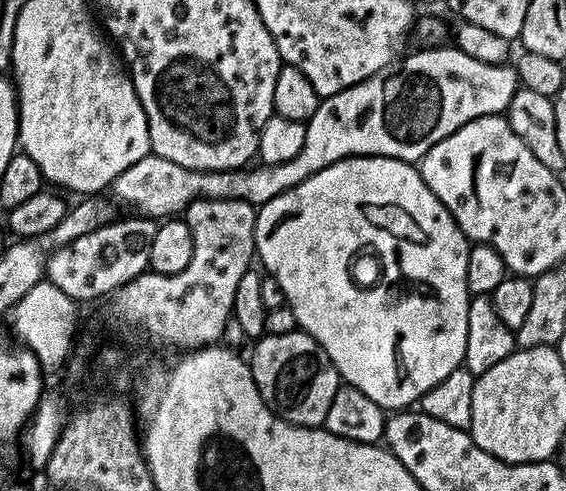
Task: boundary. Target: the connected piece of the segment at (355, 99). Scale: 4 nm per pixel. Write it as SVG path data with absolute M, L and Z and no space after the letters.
M425 46L411 51L394 61L390 67L377 72L372 78L360 82L356 86L348 86L348 90L340 90L340 94L332 94L319 99L316 114L305 121L306 133L304 146L296 158L279 164L259 163L258 168L247 166L232 172L197 172L184 166L176 166L176 162L168 162L168 158L160 158L153 154L140 158L140 162L128 166L120 178L112 185L112 196L119 205L131 208L134 214L142 218L161 221L163 218L174 218L185 213L193 200L243 200L255 206L266 204L276 194L284 194L284 190L292 190L292 186L300 186L304 178L312 178L324 166L332 166L346 156L383 156L407 162L418 162L436 142L448 138L460 126L485 116L501 116L512 102L519 90L518 73L509 63L489 64L476 62L476 58L468 58L457 46L428 48Z

